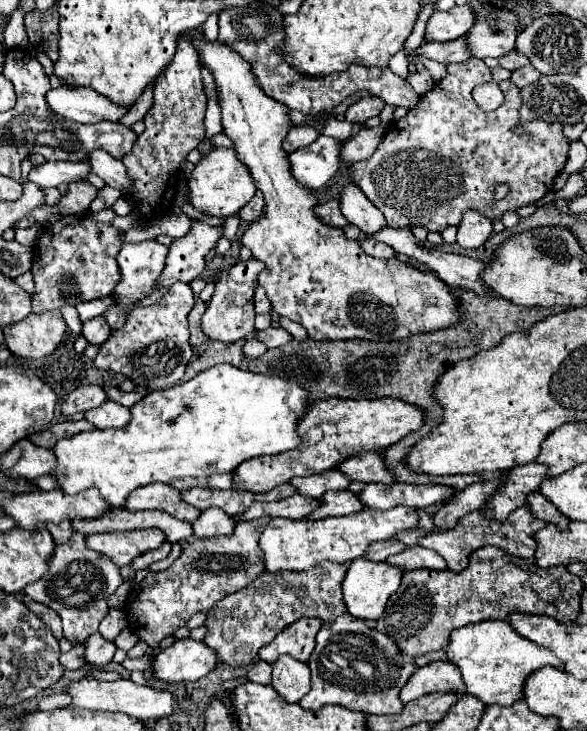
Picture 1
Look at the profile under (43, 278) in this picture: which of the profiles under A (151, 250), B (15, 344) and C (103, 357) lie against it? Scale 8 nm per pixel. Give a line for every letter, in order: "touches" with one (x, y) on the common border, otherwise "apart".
A: touches (119, 269)
B: touches (44, 310)
C: apart

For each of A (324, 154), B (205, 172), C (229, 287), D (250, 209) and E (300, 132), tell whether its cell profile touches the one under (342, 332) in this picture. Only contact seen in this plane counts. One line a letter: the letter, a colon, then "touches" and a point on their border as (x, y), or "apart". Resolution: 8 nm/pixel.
A: touches (296, 179)
B: touches (247, 167)
C: touches (262, 268)
D: touches (264, 206)
E: touches (283, 141)

